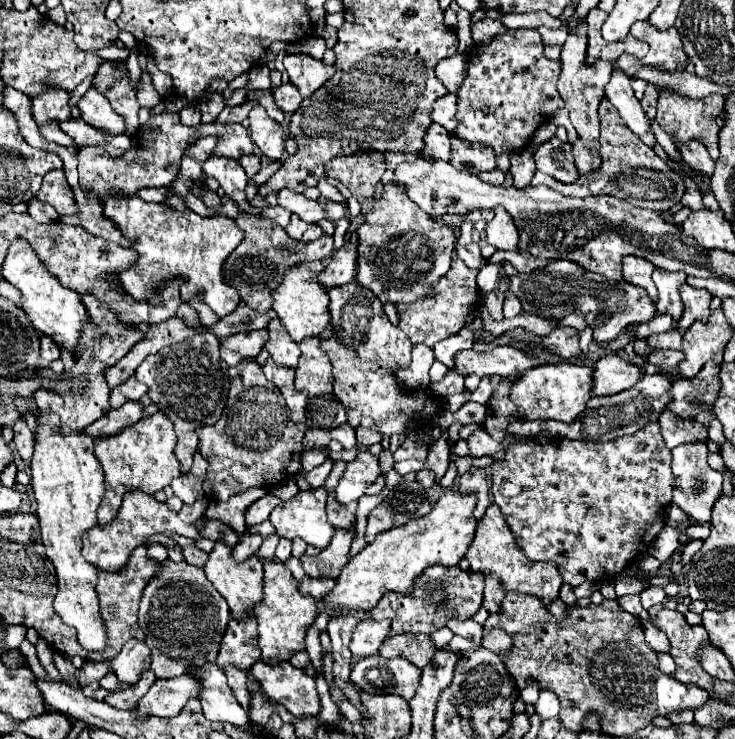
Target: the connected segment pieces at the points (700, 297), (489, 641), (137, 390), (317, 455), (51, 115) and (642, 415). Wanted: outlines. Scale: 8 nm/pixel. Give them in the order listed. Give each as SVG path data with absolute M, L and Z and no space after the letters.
M684 284L680 288L680 296L684 302L684 314L678 320L678 330L688 330L694 322L706 322L710 316L710 300L712 294L700 288L692 288Z
M492 628L490 632L484 632L482 646L498 656L508 654L512 650L512 638L502 628Z
M130 376L126 382L118 384L114 390L112 390L112 396L110 396L110 404L112 408L120 408L124 402L128 400L140 400L144 394L148 392L148 386L138 382L136 376Z
M306 450L306 452L302 454L302 472L308 472L308 470L320 466L320 464L324 464L326 460L328 460L328 454L326 454L326 452L312 452L312 450Z
M48 86L44 92L30 96L32 98L32 116L36 124L44 124L48 120L68 120L70 118L70 94L58 86Z
M644 374L634 388L628 388L626 392L618 392L614 396L594 396L588 406L584 408L582 416L574 420L572 424L564 422L552 422L552 420L518 420L518 424L512 424L506 429L506 435L518 434L518 436L536 436L540 432L550 432L554 438L570 438L570 440L598 440L598 442L610 442L626 434L634 434L640 428L644 428L648 422L658 422L660 414L668 408L672 402L670 396L670 380L662 374Z

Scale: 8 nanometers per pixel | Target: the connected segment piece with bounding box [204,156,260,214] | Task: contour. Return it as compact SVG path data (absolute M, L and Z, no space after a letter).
M212 156L204 164L204 172L220 182L226 196L230 200L234 200L238 204L238 208L242 208L242 212L260 214L260 208L254 208L244 194L244 190L248 186L248 176L246 176L244 168L238 164L238 160L226 160L226 158Z

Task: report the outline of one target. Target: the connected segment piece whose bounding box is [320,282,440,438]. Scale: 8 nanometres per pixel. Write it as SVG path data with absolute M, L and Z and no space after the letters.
M348 282L344 286L338 288L330 288L330 314L332 314L332 330L334 336L328 340L320 342L320 348L328 354L330 362L332 362L332 376L334 376L334 396L346 406L346 408L354 408L358 410L362 416L370 416L374 420L374 426L380 434L384 436L392 436L392 434L402 434L406 430L406 424L410 420L428 420L438 412L440 408L440 400L434 400L434 396L428 390L416 390L416 392L408 392L404 390L398 380L394 378L394 370L400 366L410 364L410 352L412 352L412 344L408 340L408 336L404 336L404 332L400 332L400 328L396 328L388 316L382 310L382 302L374 296L374 292L370 292L368 288L360 286L358 282Z

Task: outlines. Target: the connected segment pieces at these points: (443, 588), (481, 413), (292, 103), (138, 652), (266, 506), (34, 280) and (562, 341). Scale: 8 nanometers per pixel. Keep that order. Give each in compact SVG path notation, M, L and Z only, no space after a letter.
M432 566L428 568L418 580L414 594L410 596L400 596L396 592L388 592L382 596L382 600L366 612L366 618L382 620L390 618L392 620L392 630L390 634L400 634L400 632L412 632L412 634L430 634L446 624L448 618L472 618L482 604L482 584L484 584L484 574L480 572L464 572L458 566L454 568L440 568Z
M466 402L458 412L452 414L454 422L466 426L466 424L482 424L486 416L486 406L476 404L476 402Z
M286 82L286 84L282 84L280 88L274 90L274 100L276 100L276 104L278 104L278 108L280 108L282 112L292 114L292 112L300 106L302 96L300 96L300 92L294 88L294 84Z
M128 640L120 654L112 658L110 666L122 684L134 684L138 676L150 668L150 648L142 640Z
M272 494L256 500L256 502L246 510L246 526L256 526L256 524L264 522L264 520L270 516L272 508L274 508L274 506L280 506L280 504L282 504L282 500L278 500L278 498L272 496Z
M22 238L10 244L2 266L2 278L20 290L20 310L24 310L26 318L34 324L34 328L48 334L50 338L54 338L56 344L62 344L72 352L74 344L78 342L78 332L82 332L82 324L86 322L86 310L82 308L80 294L64 288L58 278L46 270L46 266L40 262L30 244Z
M554 328L544 340L542 340L542 348L550 354L556 354L564 360L568 358L580 358L584 356L584 352L580 350L580 332L574 328Z

